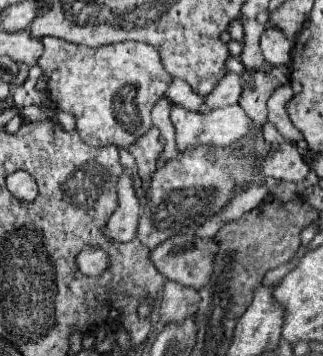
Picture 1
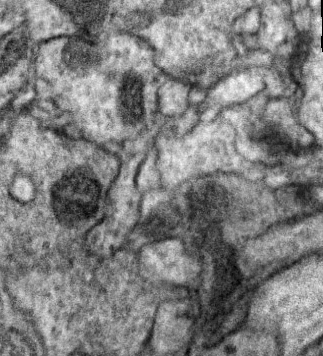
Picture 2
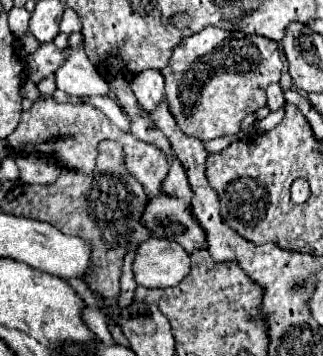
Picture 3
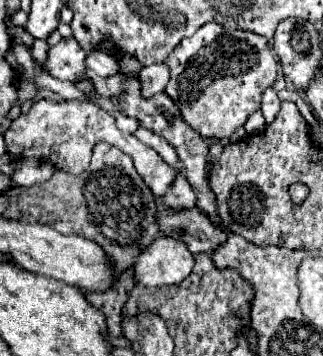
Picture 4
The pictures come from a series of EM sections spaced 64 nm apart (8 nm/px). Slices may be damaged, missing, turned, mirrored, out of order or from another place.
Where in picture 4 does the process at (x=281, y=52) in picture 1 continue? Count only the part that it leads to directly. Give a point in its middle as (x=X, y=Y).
(x=42, y=20)

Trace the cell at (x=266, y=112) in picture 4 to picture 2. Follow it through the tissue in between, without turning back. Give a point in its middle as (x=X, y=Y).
(x=44, y=94)

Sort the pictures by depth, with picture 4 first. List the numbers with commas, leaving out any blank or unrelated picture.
4, 3, 2, 1

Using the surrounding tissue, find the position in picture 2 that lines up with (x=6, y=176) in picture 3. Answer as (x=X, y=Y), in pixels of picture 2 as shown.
(x=316, y=176)

